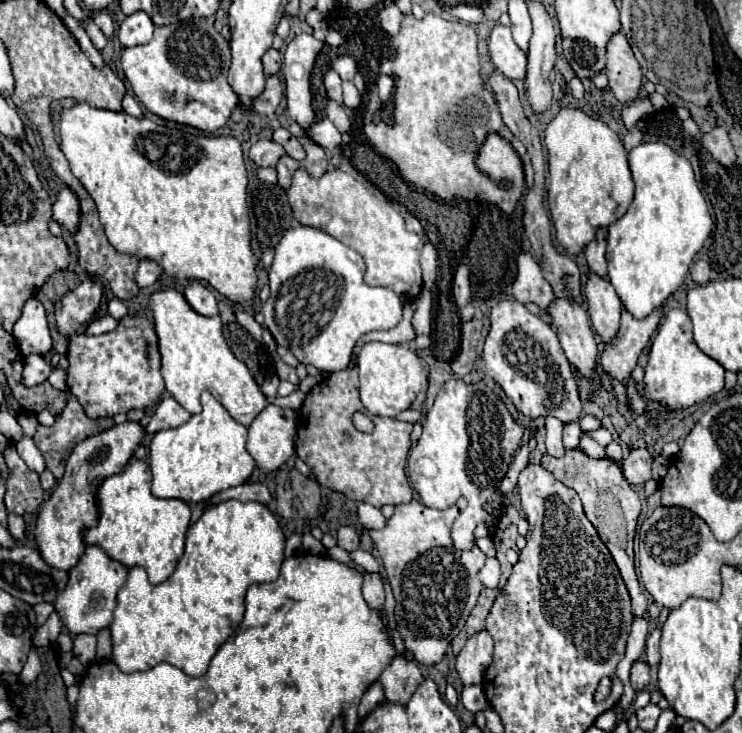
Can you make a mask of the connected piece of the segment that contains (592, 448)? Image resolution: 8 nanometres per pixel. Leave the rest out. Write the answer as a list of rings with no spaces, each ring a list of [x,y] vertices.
[[[585,435],[585,437],[581,437],[581,443],[579,443],[579,449],[583,451],[583,453],[587,453],[589,457],[593,457],[593,459],[601,459],[601,457],[607,457],[607,453],[605,453],[605,447],[601,447],[593,437],[589,437],[589,435]]]

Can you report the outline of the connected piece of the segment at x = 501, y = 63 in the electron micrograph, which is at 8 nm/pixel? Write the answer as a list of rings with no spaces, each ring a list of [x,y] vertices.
[[[497,25],[489,35],[489,55],[495,69],[499,69],[511,81],[525,79],[527,53],[517,49],[517,43],[511,37],[511,29]]]

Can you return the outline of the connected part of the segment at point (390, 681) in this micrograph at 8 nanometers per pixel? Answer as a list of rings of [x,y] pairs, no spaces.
[[[397,655],[381,673],[381,683],[385,687],[387,701],[393,703],[405,703],[415,693],[419,683],[423,681],[421,671],[415,661],[405,659],[403,655]]]

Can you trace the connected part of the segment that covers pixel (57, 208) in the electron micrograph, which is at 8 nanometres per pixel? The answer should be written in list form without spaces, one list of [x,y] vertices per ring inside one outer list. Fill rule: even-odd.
[[[63,189],[57,195],[57,199],[53,203],[53,219],[69,231],[77,229],[77,225],[79,225],[79,199],[71,189]]]

